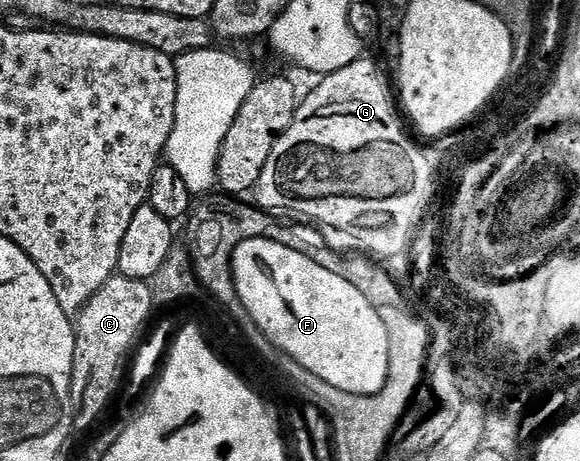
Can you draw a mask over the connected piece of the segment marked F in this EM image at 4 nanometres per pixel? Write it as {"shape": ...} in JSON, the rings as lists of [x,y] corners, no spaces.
{"shape":[[[264,236],[243,241],[231,255],[231,263],[234,284],[243,306],[258,324],[258,330],[274,346],[295,358],[323,382],[338,390],[347,390],[347,394],[363,394],[371,398],[386,391],[385,383],[391,375],[387,326],[383,324],[383,318],[379,318],[375,306],[371,306],[371,302],[367,302],[367,298],[347,282],[347,278],[323,270],[323,266],[311,262],[304,251],[267,240]]]}

